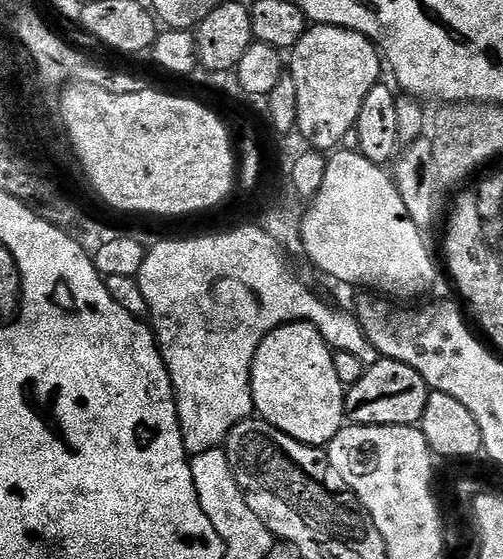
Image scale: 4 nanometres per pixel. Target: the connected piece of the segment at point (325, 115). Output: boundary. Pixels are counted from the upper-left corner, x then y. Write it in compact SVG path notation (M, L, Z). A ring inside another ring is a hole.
M326 25L308 26L306 33L301 37L301 41L297 41L297 45L291 48L289 52L289 77L297 85L297 131L298 134L303 134L303 139L308 143L306 144L308 148L322 153L330 153L329 151L331 150L334 152L336 148L340 146L338 143L341 142L346 135L350 136L352 132L354 132L355 122L361 113L361 107L365 105L365 97L369 97L369 93L381 81L382 75L379 74L381 74L382 71L385 71L385 67L381 62L381 52L379 48L376 47L371 40L366 39L361 33L350 31L344 27L328 27Z

